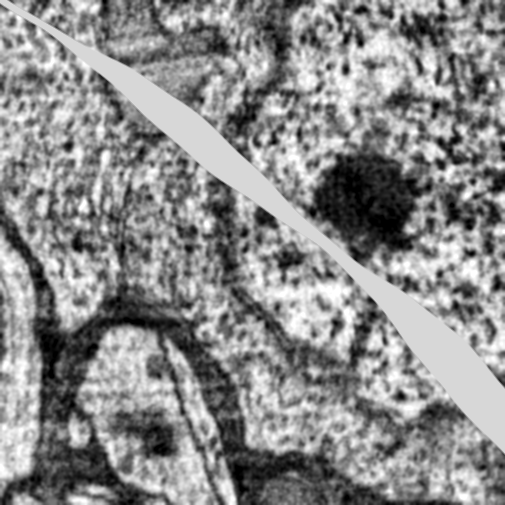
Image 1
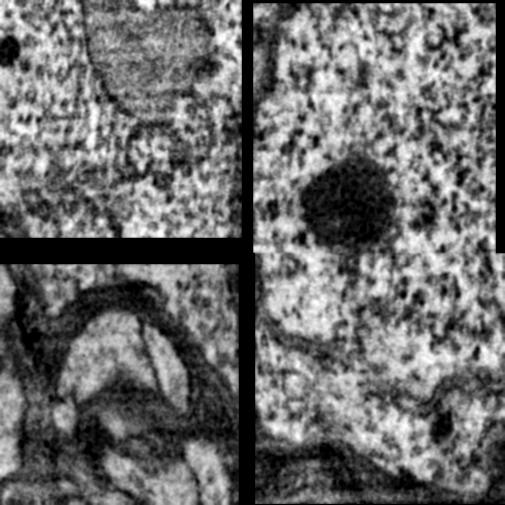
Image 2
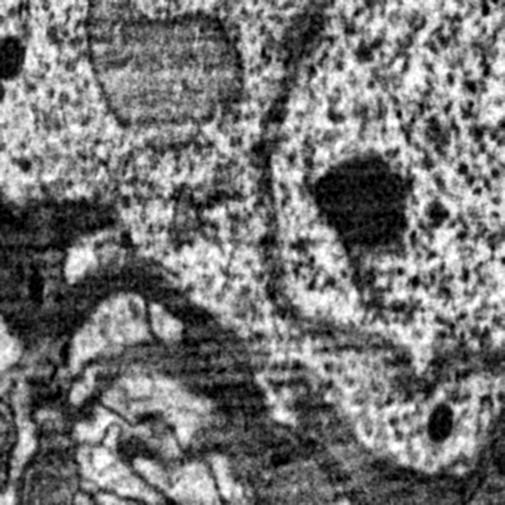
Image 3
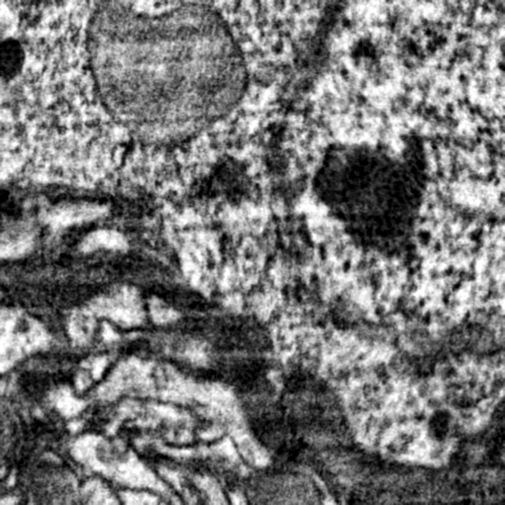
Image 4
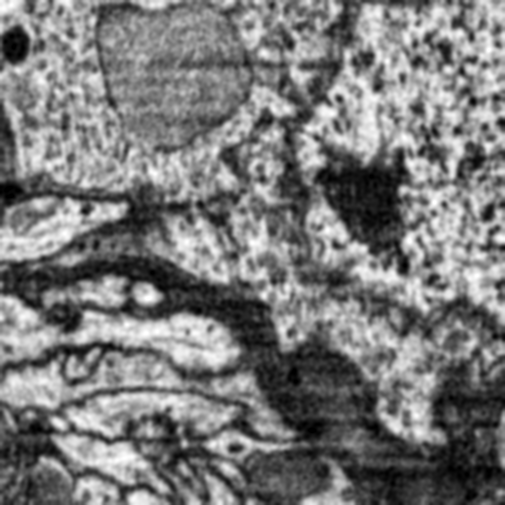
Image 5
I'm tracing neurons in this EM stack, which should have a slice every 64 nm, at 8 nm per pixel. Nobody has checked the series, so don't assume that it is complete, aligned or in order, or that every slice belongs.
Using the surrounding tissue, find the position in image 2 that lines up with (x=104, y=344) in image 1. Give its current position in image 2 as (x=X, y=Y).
(x=89, y=343)

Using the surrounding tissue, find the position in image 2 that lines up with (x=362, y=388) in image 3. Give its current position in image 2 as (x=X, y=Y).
(x=361, y=390)

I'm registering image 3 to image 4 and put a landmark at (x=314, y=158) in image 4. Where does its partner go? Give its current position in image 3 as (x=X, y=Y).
(x=314, y=172)

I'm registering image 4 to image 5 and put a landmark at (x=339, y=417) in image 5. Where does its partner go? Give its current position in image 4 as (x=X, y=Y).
(x=325, y=434)

